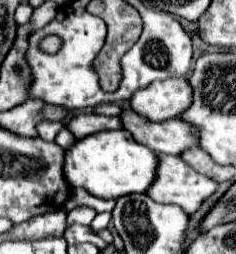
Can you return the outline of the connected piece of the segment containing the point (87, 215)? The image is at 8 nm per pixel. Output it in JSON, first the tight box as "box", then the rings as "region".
{"box":[68,207,96,225],"region":[[[76,207],[76,209],[68,211],[68,223],[82,223],[82,225],[90,225],[94,217],[96,217],[96,211],[90,209],[90,207]]]}

